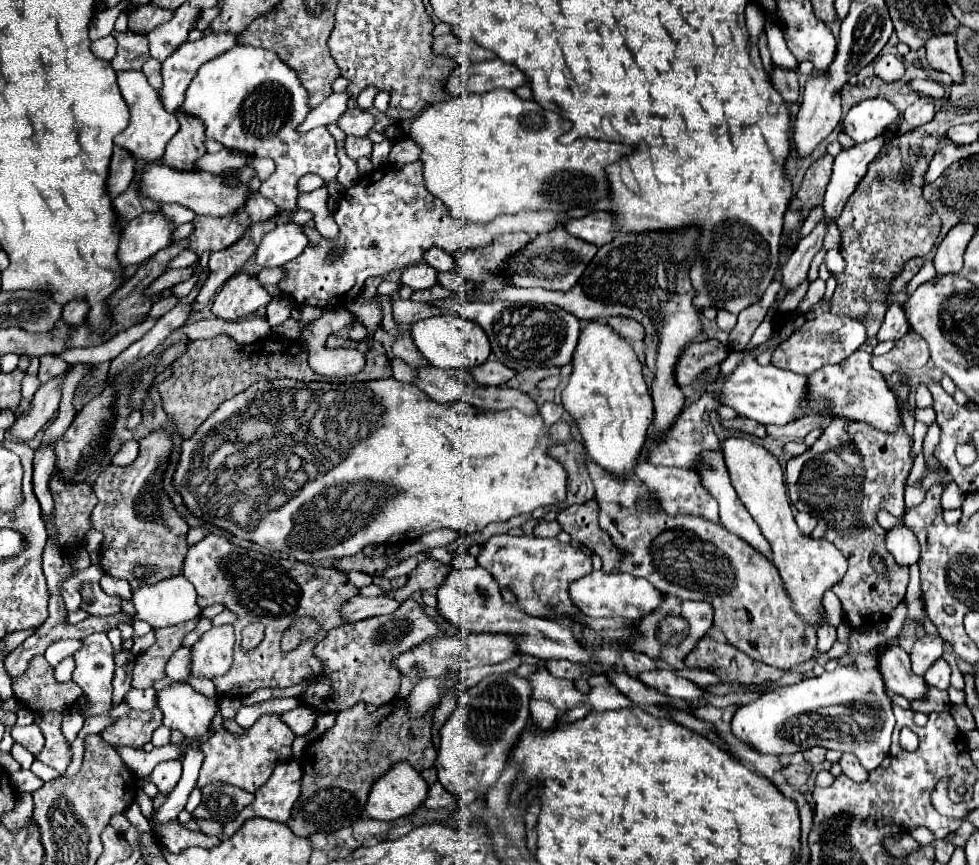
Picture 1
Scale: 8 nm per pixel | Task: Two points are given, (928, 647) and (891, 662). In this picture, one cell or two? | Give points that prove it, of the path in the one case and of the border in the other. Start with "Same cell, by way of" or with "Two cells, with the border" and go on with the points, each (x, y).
Two cells, with the border (892, 644), (899, 645), (899, 647), (902, 647), (902, 649), (904, 649), (909, 654), (912, 673), (916, 674), (917, 676), (923, 676)

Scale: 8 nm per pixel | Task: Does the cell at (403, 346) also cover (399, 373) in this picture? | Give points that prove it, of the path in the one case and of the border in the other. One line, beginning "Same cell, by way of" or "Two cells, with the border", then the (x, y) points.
Two cells, with the border (396, 358), (402, 359), (402, 361), (405, 361), (408, 365), (410, 365), (410, 367), (413, 367), (414, 369), (418, 370)

